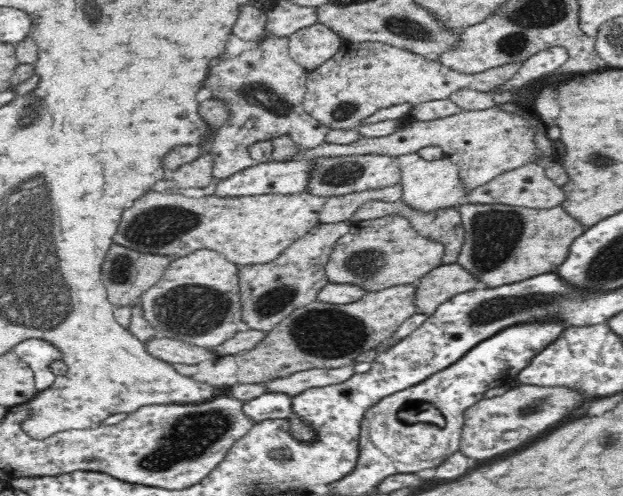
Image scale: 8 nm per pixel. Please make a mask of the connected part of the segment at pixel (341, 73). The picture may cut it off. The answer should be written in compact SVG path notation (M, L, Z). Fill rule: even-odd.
M342 39L339 51L316 70L307 72L303 99L304 109L317 121L330 128L356 129L360 121L376 111L409 103L413 106L434 100L448 99L458 89L490 91L506 83L521 65L504 65L482 73L460 73L442 63L435 63L410 51L374 41L362 43Z

